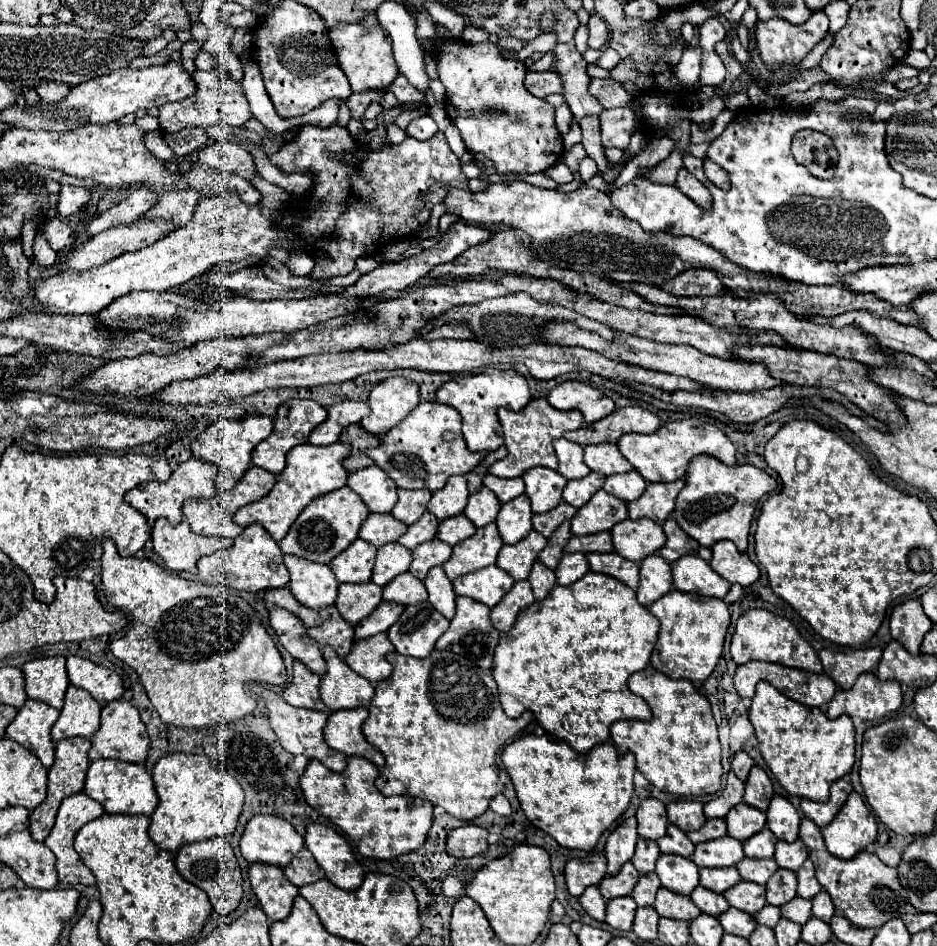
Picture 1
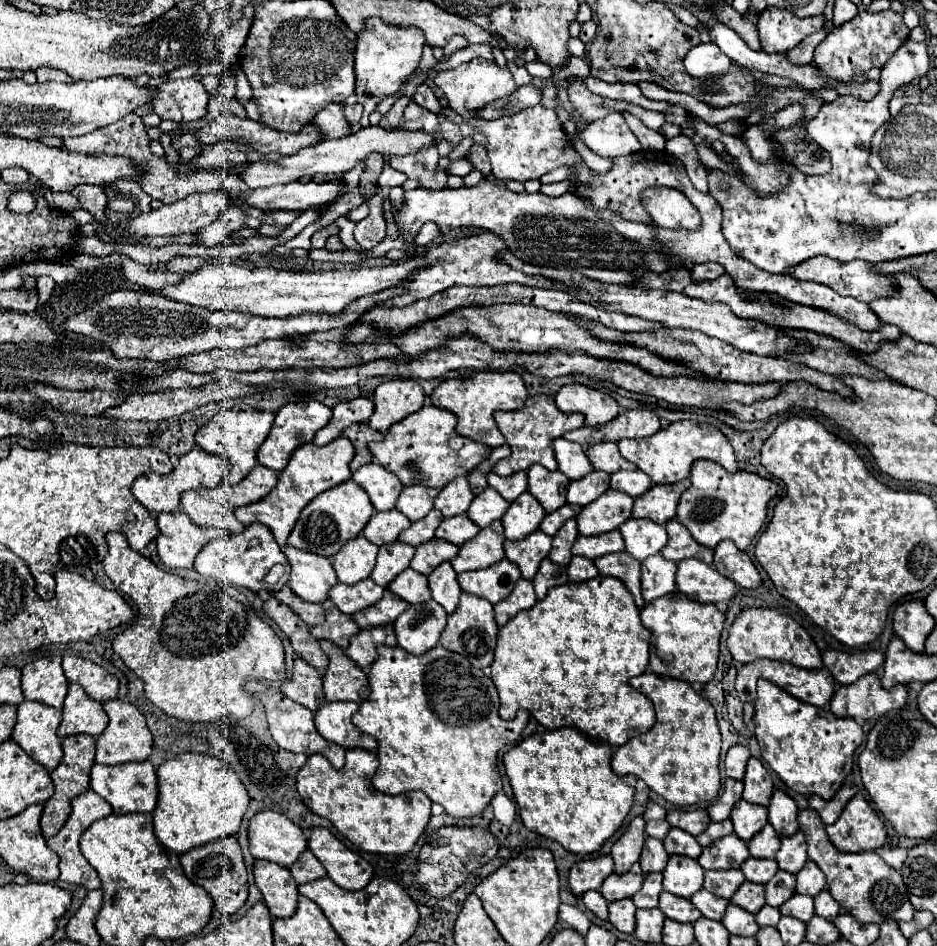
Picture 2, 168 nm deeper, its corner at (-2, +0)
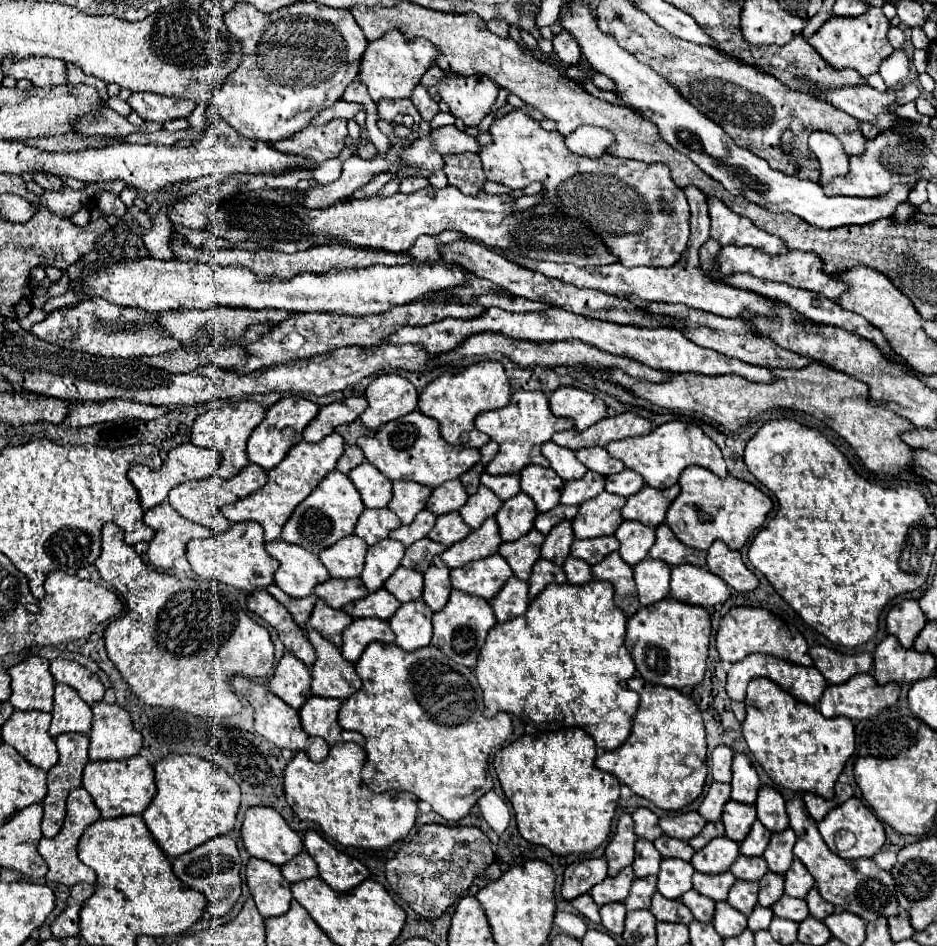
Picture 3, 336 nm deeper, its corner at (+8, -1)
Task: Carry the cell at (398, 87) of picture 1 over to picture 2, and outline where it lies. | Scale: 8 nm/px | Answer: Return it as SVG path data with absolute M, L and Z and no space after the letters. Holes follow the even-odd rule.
M426 83L418 85L416 93L412 95L412 101L416 101L420 107L426 107L432 113L438 113L438 109L440 109L440 101L436 99L436 95L432 93L432 89Z

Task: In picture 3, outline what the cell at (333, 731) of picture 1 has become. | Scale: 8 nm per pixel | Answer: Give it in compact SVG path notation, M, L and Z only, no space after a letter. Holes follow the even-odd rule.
M310 696L300 712L300 720L302 720L302 728L312 734L312 736L320 736L324 738L330 746L336 742L356 742L356 744L364 744L364 736L358 732L350 732L340 728L336 716L338 716L338 708L340 708L340 700L338 698L324 698L324 696Z

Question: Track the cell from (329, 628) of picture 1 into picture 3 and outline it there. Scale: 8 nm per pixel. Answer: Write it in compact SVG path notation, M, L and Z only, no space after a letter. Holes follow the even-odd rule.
M318 600L306 624L306 630L318 630L330 642L342 646L342 632L346 626L350 626L350 622L352 618L344 610L336 610L328 606L324 600Z

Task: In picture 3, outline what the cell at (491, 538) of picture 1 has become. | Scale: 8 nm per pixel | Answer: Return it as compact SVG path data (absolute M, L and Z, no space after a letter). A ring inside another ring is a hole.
M488 518L478 530L472 530L464 540L450 546L446 552L440 554L440 558L446 562L448 568L460 568L468 562L488 558L498 552L498 546L502 544L496 518Z

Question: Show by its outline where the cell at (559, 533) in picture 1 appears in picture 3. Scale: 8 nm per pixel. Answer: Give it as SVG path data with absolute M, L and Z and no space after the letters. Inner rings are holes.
M566 520L552 528L552 532L546 536L542 546L542 558L548 558L550 562L564 566L564 560L570 556L570 544L574 540L572 524Z

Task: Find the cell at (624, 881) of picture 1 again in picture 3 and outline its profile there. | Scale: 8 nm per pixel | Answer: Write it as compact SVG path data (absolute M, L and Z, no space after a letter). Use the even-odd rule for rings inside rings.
M628 866L618 876L614 876L614 878L608 876L606 880L602 880L602 884L596 884L590 890L590 896L594 898L594 902L598 906L604 906L604 904L610 904L610 902L624 902L624 898L630 892L632 880L634 880L634 872Z

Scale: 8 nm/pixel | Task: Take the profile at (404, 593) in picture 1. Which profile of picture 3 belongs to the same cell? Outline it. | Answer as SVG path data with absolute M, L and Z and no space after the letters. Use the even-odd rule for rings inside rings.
M400 566L384 584L384 588L394 594L400 602L412 602L418 600L422 596L422 588L424 588L424 578L420 572L408 570L404 566Z

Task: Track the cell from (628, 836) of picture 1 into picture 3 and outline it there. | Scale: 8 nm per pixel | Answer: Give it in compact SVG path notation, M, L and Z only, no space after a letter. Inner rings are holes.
M622 814L616 824L616 832L606 846L604 858L608 860L608 876L616 876L622 868L632 866L634 862L634 842L638 836L632 828L632 816Z

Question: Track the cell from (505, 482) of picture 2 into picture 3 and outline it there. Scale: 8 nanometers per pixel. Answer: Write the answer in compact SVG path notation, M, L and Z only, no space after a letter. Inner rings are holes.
M482 474L482 484L496 492L500 500L508 500L520 492L520 474L506 474L506 476L492 476Z

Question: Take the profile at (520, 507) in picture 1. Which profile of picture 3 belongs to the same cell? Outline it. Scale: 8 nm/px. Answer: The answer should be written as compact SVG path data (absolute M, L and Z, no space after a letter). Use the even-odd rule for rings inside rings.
M524 492L506 500L496 514L502 540L512 542L512 540L518 540L524 534L528 534L534 528L536 514L538 514L538 510L536 510L534 500L530 496L526 496Z

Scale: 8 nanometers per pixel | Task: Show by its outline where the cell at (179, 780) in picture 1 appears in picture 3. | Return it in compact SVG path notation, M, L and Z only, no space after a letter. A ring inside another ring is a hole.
M170 754L154 764L156 770L156 796L152 798L150 806L144 810L142 818L156 840L156 844L170 856L176 858L200 846L202 842L228 834L236 824L236 812L240 808L240 786L220 768L210 764L206 758L190 756L190 754Z

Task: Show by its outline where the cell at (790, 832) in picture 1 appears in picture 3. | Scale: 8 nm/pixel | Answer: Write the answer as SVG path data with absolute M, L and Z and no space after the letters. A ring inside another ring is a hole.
M760 786L754 806L756 806L756 812L758 812L758 820L770 832L780 832L780 830L788 828L788 814L786 814L784 798L776 788Z

